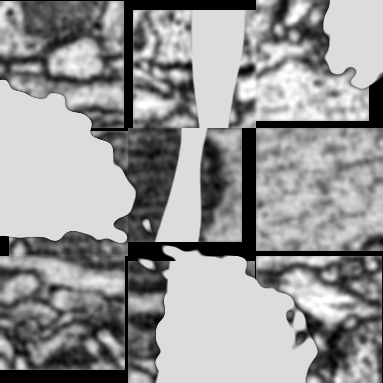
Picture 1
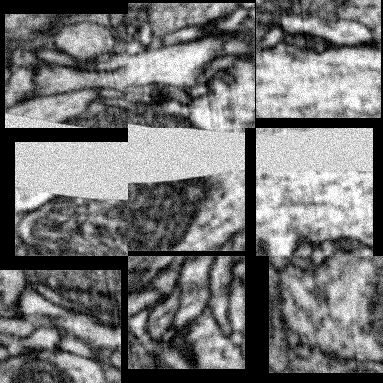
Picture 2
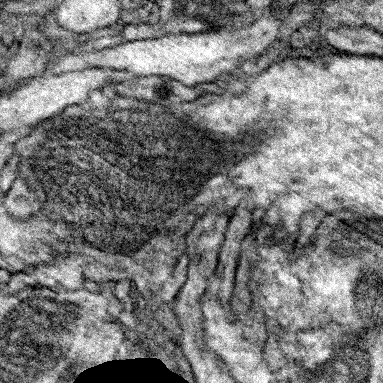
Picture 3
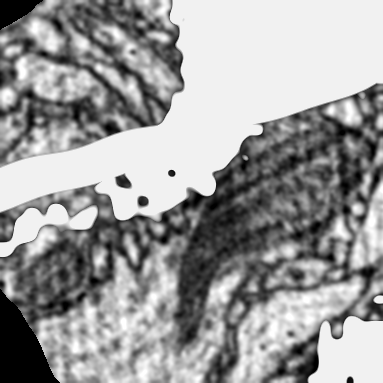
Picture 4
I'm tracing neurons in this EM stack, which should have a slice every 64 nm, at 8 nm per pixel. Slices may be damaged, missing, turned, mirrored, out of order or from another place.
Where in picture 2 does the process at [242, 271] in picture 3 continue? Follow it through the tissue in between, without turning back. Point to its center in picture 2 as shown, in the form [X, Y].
[237, 312]

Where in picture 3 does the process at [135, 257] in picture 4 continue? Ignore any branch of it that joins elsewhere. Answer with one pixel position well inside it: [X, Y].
[271, 217]

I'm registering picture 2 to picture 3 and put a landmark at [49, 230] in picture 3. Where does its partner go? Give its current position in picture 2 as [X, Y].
[45, 295]

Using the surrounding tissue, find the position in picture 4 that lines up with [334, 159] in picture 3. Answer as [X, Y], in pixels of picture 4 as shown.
[125, 338]

